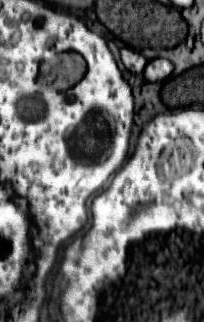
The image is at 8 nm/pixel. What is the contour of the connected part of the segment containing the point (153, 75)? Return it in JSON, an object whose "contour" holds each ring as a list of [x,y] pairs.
{"contour":[[[155,58],[155,60],[147,62],[143,76],[145,76],[147,82],[163,82],[171,76],[171,72],[173,72],[173,64],[169,60]]]}

